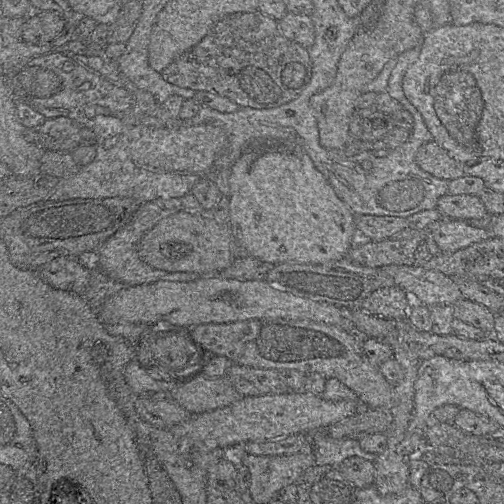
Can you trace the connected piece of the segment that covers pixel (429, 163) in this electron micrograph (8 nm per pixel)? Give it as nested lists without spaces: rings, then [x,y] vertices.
[[[434,140],[423,144],[418,149],[416,163],[423,171],[447,181],[465,175],[461,164]]]

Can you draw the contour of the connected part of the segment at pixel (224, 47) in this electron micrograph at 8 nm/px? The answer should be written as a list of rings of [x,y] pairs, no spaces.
[[[256,10],[224,16],[198,44],[178,56],[160,73],[172,85],[226,97],[240,108],[268,109],[286,104],[301,94],[312,77],[312,62],[309,50],[285,37],[278,21]]]

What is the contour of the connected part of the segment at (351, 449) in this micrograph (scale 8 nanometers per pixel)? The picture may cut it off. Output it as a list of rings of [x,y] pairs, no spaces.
[[[317,429],[312,433],[313,454],[316,465],[330,465],[337,468],[349,457],[360,457],[373,462],[377,455],[363,451],[355,439],[334,439],[326,429]]]

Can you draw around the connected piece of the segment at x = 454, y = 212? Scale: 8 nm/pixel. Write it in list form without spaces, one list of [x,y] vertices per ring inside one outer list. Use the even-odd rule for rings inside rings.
[[[447,193],[438,199],[436,209],[442,214],[443,218],[464,220],[472,225],[481,225],[480,223],[482,223],[482,226],[486,227],[487,229],[488,216],[494,216],[489,215],[478,195],[450,195]]]

